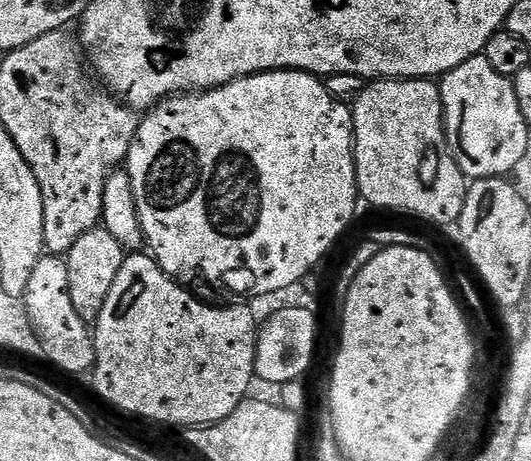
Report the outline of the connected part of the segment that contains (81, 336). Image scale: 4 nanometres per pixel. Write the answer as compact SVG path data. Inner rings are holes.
M49 253L42 256L40 261L36 261L36 269L32 269L31 280L28 281L28 289L23 295L23 306L28 315L28 323L32 332L38 339L41 354L47 355L56 366L62 371L67 371L70 375L82 375L91 370L94 365L94 337L91 324L86 323L72 309L72 293L68 293L68 265L61 255L51 255Z

